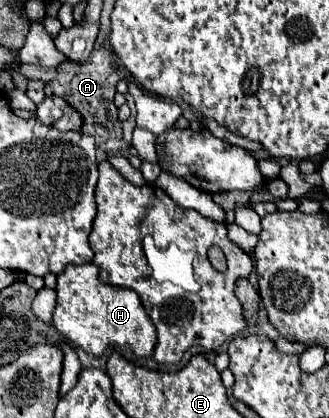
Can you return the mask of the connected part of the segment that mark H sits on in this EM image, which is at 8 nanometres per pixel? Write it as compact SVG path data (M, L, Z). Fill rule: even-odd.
M95 264L67 266L57 276L57 306L53 312L53 326L75 346L87 354L101 356L107 348L121 344L137 358L153 356L157 344L157 330L149 314L141 306L139 296L133 290L103 284L99 280L99 268Z

